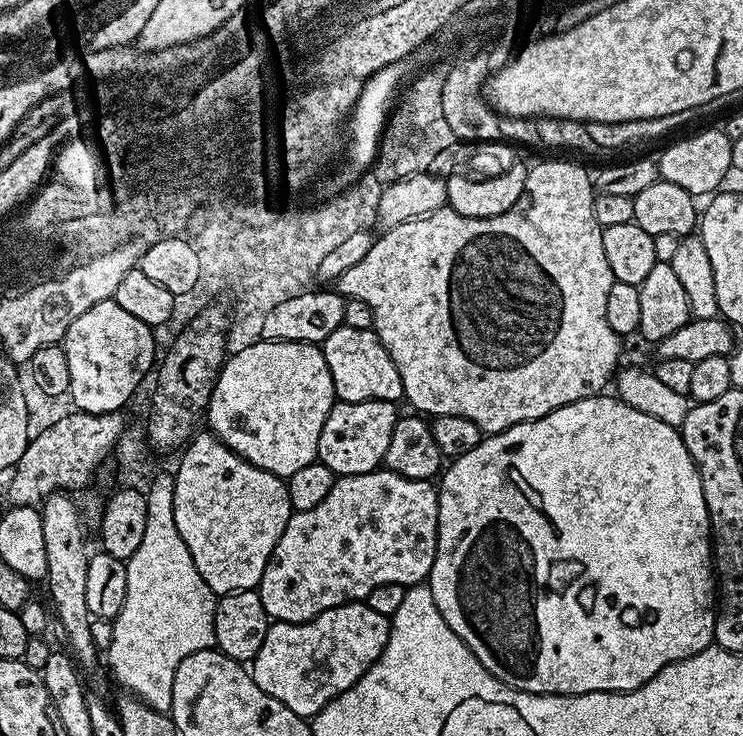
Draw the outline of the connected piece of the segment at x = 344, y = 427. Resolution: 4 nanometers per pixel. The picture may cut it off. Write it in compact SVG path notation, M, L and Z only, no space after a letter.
M391 400L333 404L326 426L322 426L322 434L318 434L316 454L319 463L326 465L337 477L377 471L384 463L386 449L390 447L390 434L394 434L398 419L396 407Z

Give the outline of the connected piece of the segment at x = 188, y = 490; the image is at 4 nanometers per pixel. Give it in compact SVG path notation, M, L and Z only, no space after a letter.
M208 430L197 431L192 439L188 441L182 455L184 457L181 458L180 465L174 468L176 477L176 485L174 486L174 522L178 526L178 534L182 534L182 542L186 542L186 550L190 550L190 558L194 558L194 566L198 566L198 574L202 574L202 582L206 582L206 586L210 586L210 590L216 593L217 597L226 596L230 592L253 591L259 585L262 574L272 557L274 546L278 542L278 538L282 538L282 530L286 530L286 522L292 517L294 511L290 502L287 483L281 477L246 462L237 452L230 450Z

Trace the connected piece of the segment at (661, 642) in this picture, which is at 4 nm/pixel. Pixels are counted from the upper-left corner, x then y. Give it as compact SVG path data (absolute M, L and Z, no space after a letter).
M597 394L570 402L537 420L485 435L474 450L455 457L449 464L452 465L443 469L438 480L436 557L426 583L450 630L506 686L543 696L633 692L650 682L658 670L713 647L718 577L714 571L712 524L702 494L702 478L677 429L658 422L658 418L650 418L650 414L642 414L642 410L634 410L634 406L626 406L615 395Z

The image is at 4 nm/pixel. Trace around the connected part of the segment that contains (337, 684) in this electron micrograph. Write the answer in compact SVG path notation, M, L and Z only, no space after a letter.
M367 602L343 604L301 624L277 620L269 623L262 650L258 650L256 657L251 660L250 671L254 682L258 682L258 686L266 690L266 694L270 694L270 698L278 698L278 702L294 710L294 714L311 718L318 715L335 696L350 690L350 686L354 686L354 682L358 682L358 678L362 678L362 674L370 670L370 666L382 654L391 629L389 617L370 610Z

